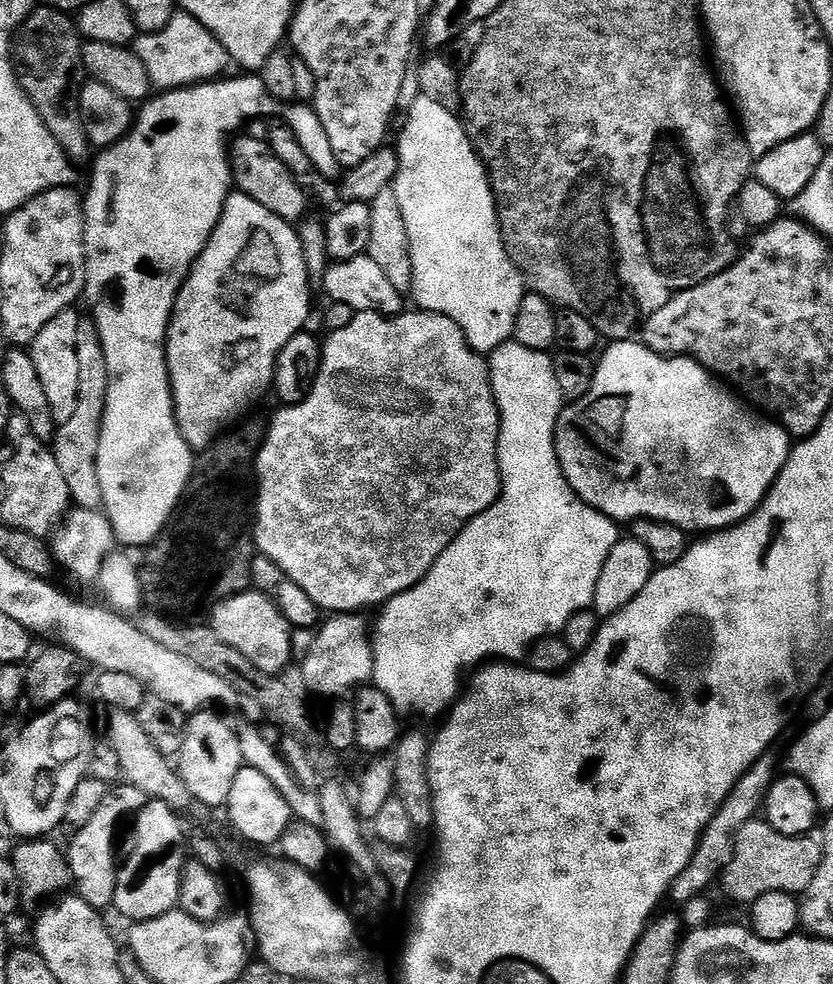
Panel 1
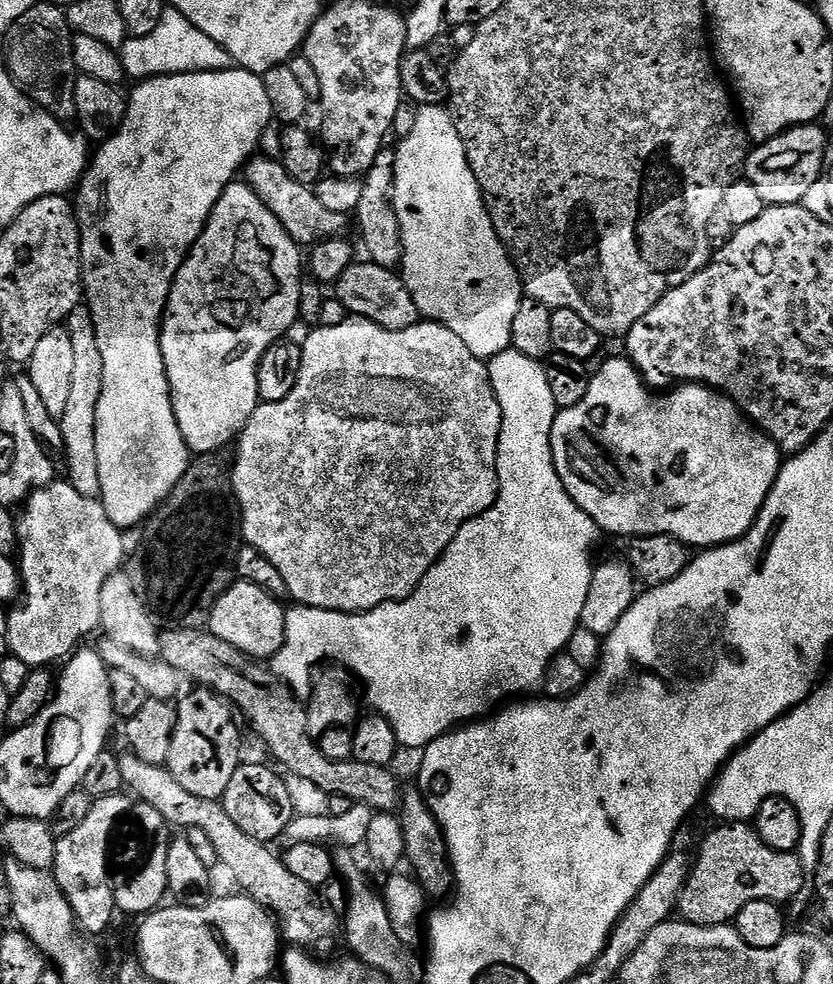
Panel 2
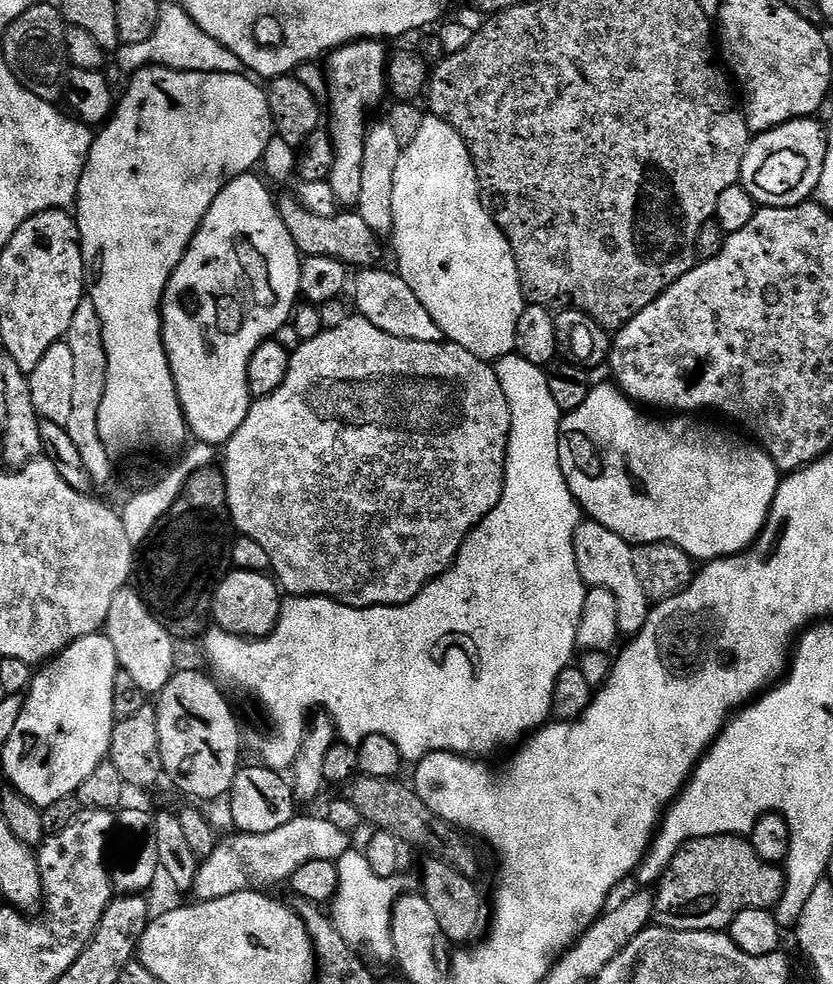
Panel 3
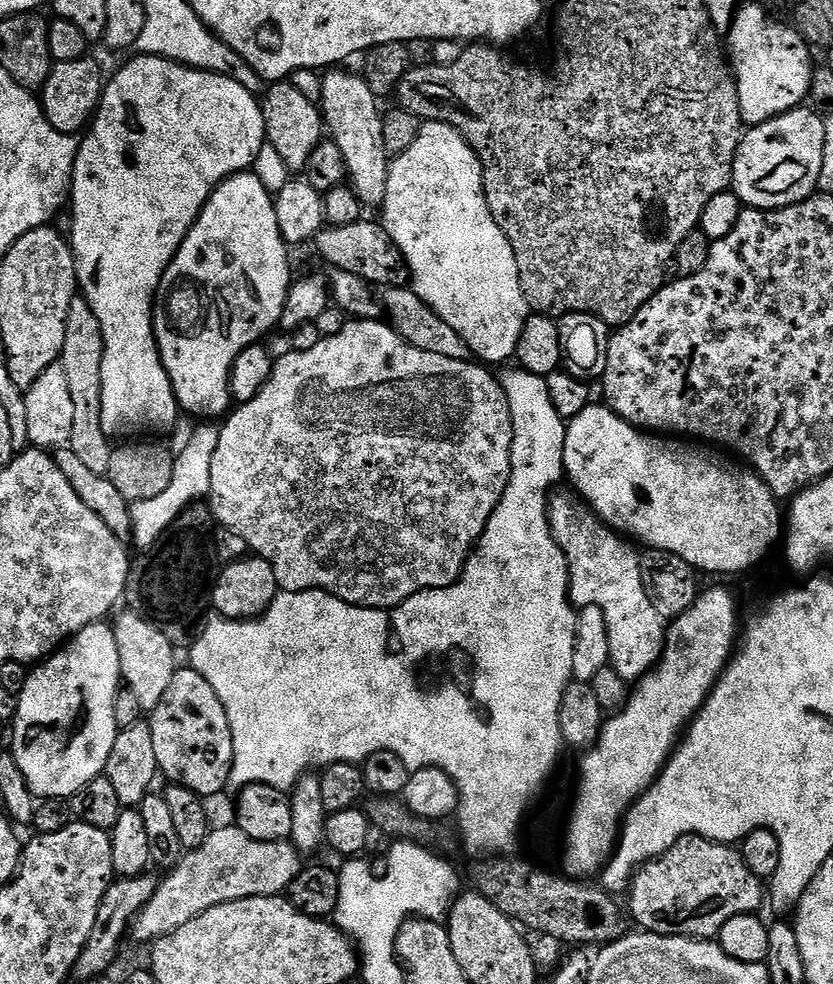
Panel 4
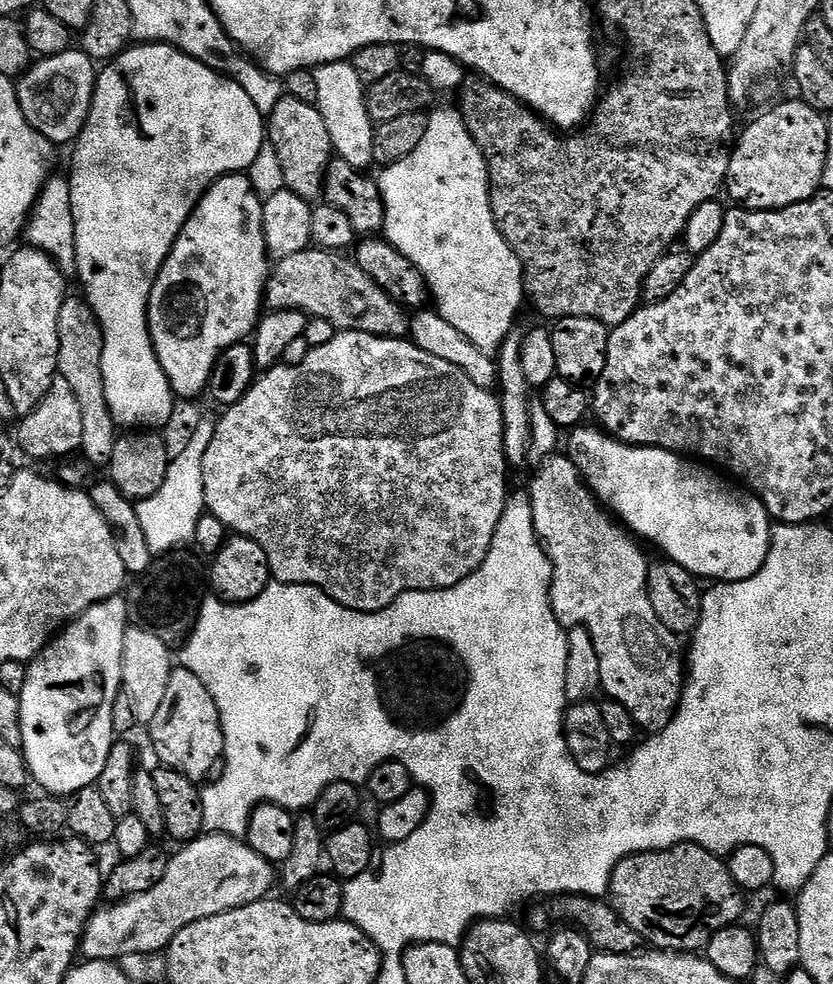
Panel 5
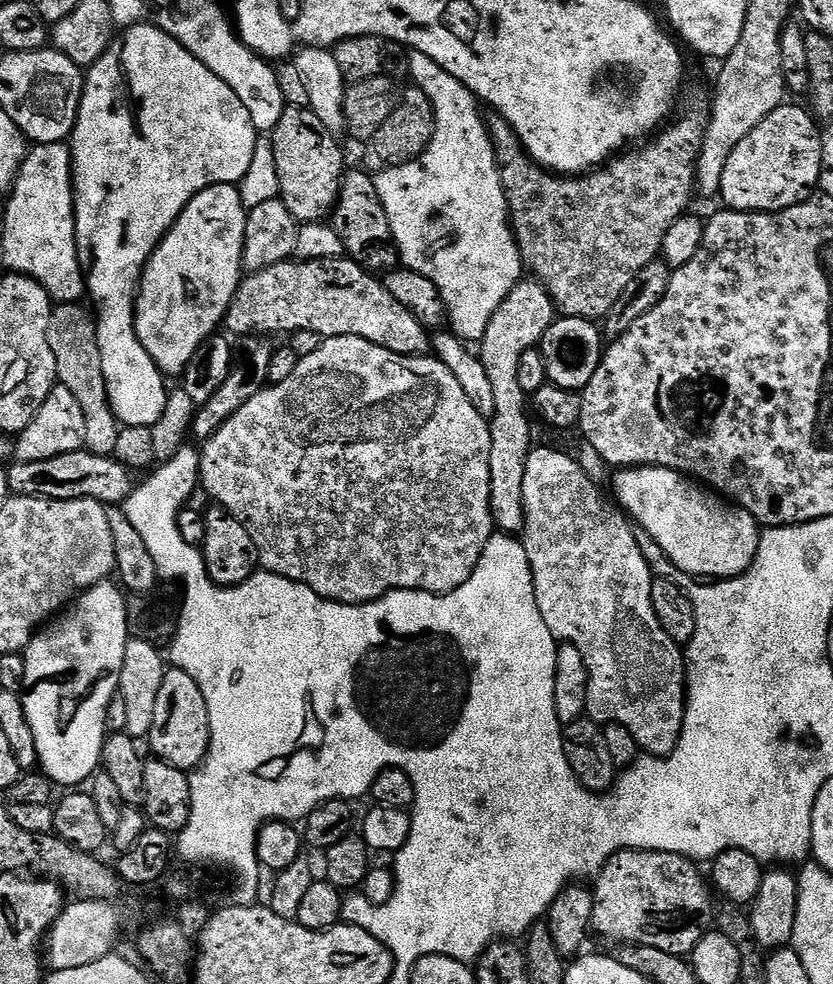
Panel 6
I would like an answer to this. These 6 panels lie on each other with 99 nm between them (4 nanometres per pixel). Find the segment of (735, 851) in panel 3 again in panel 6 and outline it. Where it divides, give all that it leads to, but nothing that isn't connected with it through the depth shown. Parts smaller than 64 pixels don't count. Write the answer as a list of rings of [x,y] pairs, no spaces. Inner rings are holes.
[[[625,848],[615,852],[594,880],[592,932],[611,942],[641,944],[687,957],[714,924],[713,889],[693,861],[673,852]]]

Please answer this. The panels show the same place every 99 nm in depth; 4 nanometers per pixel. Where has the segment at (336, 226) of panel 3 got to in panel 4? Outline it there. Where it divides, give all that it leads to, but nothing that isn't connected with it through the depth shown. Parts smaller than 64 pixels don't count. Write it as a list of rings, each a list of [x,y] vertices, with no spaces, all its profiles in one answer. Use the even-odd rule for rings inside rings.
[[[362,218],[350,226],[337,228],[325,226],[316,235],[314,247],[317,254],[328,263],[331,269],[357,275],[371,286],[380,284],[381,289],[402,288],[409,283],[408,263],[404,260],[402,250],[390,238],[383,223],[376,221],[375,224],[368,218]]]

